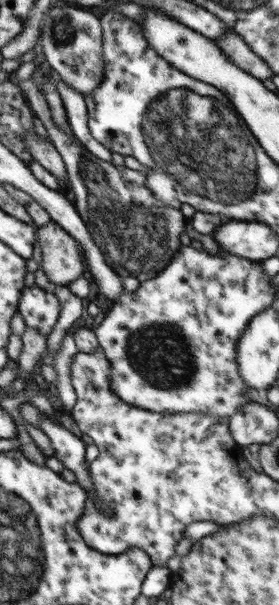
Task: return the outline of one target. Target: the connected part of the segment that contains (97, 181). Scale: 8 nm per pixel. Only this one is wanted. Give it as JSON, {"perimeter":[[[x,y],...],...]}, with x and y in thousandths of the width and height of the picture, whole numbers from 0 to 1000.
{"perimeter":[[[115,131],[75,142],[108,180],[151,202],[186,238],[219,258],[244,284],[254,314],[269,319],[269,344],[312,374],[341,403],[362,412],[376,433],[437,460],[477,456],[516,464],[556,460],[638,418],[642,383],[663,382],[667,359],[645,345],[606,344],[634,354],[634,383],[602,380],[599,360],[559,350],[566,332],[541,314],[516,307],[523,289],[509,283],[409,273],[341,260],[305,246],[276,228],[204,213],[154,152],[133,145]]]}

